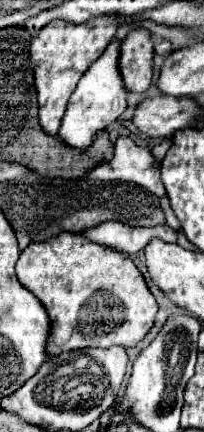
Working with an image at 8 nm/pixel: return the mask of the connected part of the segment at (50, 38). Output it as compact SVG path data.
M97 16L85 24L69 24L63 20L53 20L39 30L39 34L29 44L29 62L33 64L33 78L39 104L39 124L41 130L55 136L67 108L69 96L73 94L77 82L85 70L103 54L103 48L113 40L117 26L123 22L121 16Z

